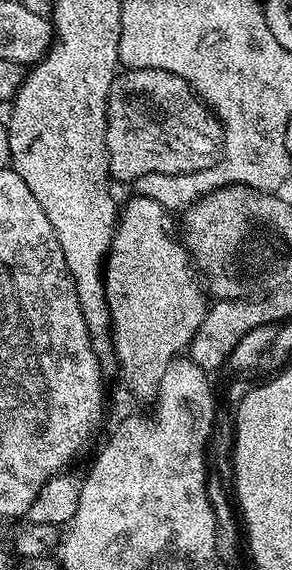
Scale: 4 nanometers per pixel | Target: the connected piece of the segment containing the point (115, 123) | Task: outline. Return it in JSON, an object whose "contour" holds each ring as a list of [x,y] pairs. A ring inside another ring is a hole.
{"contour":[[[142,68],[141,70],[125,69],[117,73],[112,82],[112,87],[108,93],[108,127],[106,128],[106,144],[108,145],[108,159],[110,160],[110,175],[117,183],[132,182],[138,176],[147,174],[193,174],[199,170],[210,168],[218,164],[224,157],[224,129],[222,124],[216,119],[215,114],[209,110],[208,105],[202,101],[195,92],[182,80],[182,76],[174,76],[165,70],[155,70],[154,68]]]}

